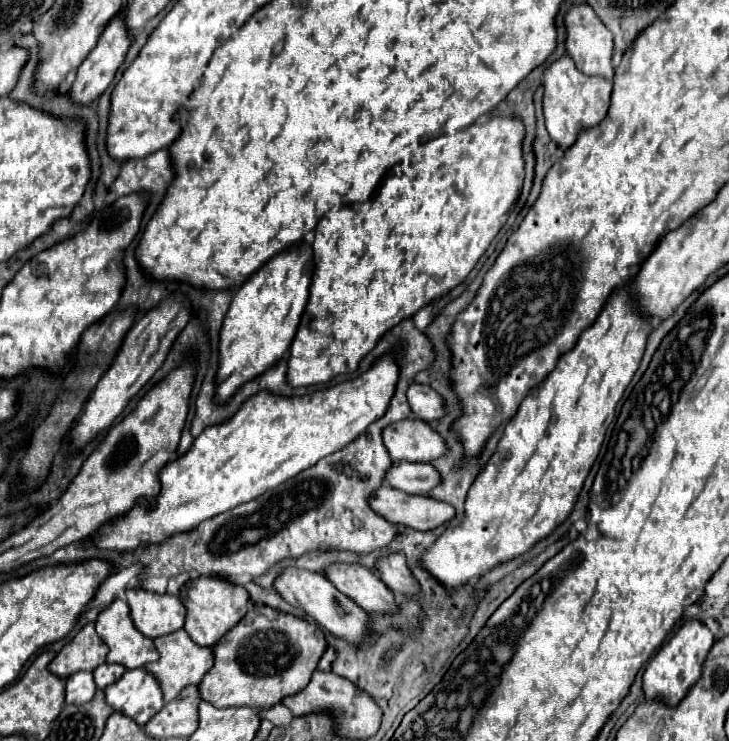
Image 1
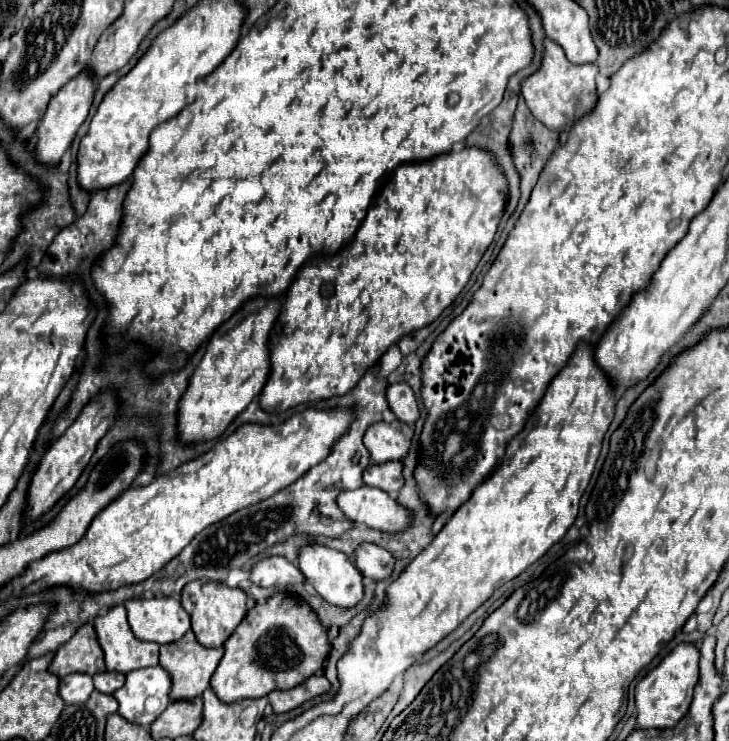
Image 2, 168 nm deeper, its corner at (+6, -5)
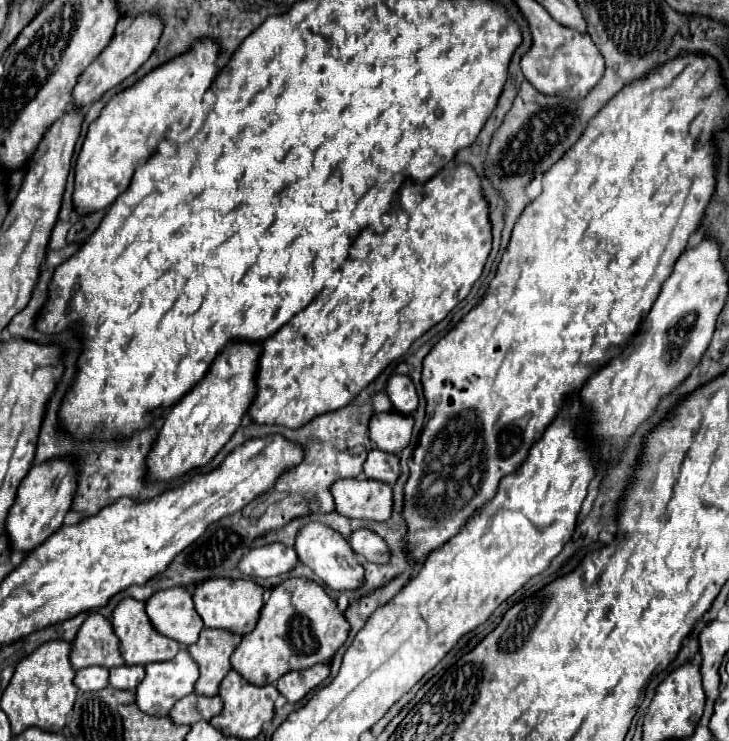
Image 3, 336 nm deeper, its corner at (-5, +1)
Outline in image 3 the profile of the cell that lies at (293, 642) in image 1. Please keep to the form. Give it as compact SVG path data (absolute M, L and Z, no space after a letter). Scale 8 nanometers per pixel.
M289 578L271 590L269 600L261 608L257 626L253 632L245 634L235 648L231 666L249 684L275 684L287 672L329 662L347 640L347 634L349 622L317 582Z

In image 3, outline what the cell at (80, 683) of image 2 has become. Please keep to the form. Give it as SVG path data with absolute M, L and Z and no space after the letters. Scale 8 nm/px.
M81 668L75 672L73 682L83 692L101 690L109 684L109 670L107 668Z

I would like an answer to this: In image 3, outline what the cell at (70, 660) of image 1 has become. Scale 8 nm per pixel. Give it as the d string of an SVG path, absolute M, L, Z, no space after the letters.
M91 614L79 628L73 650L71 650L71 666L75 670L87 666L103 666L113 668L125 664L119 654L117 636L113 632L111 622L101 614Z

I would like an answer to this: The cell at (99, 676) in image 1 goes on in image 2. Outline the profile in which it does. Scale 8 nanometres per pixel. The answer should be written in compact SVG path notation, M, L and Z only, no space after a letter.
M116 672L94 674L94 686L104 694L114 694L120 686L124 686L124 678L126 678L124 674L116 674Z

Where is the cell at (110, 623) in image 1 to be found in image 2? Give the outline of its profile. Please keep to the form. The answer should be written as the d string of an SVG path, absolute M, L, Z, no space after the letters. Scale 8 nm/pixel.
M124 604L110 608L104 616L96 616L94 628L106 656L106 668L114 672L132 672L138 668L158 666L156 642L138 640L126 620Z

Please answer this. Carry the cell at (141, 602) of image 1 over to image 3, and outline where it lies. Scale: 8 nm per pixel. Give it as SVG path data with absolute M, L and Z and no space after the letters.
M167 588L147 600L147 616L157 632L181 644L193 644L203 630L203 620L195 612L187 588Z

